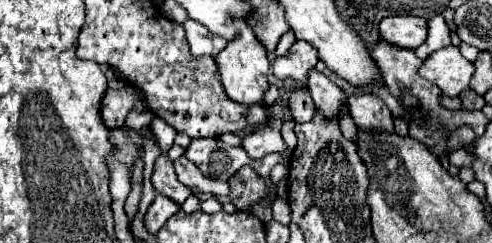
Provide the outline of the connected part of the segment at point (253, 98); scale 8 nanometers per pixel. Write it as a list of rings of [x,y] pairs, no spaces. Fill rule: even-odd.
[[[246,24],[246,28],[242,28],[242,36],[238,36],[238,40],[234,40],[234,42],[228,42],[228,48],[224,48],[218,56],[214,56],[214,60],[218,60],[218,66],[222,68],[222,86],[226,90],[226,96],[232,102],[238,102],[244,106],[254,106],[254,104],[264,106],[266,108],[264,124],[268,124],[270,122],[270,110],[264,104],[264,94],[268,90],[270,62],[266,58],[266,48],[258,42],[252,28]]]

